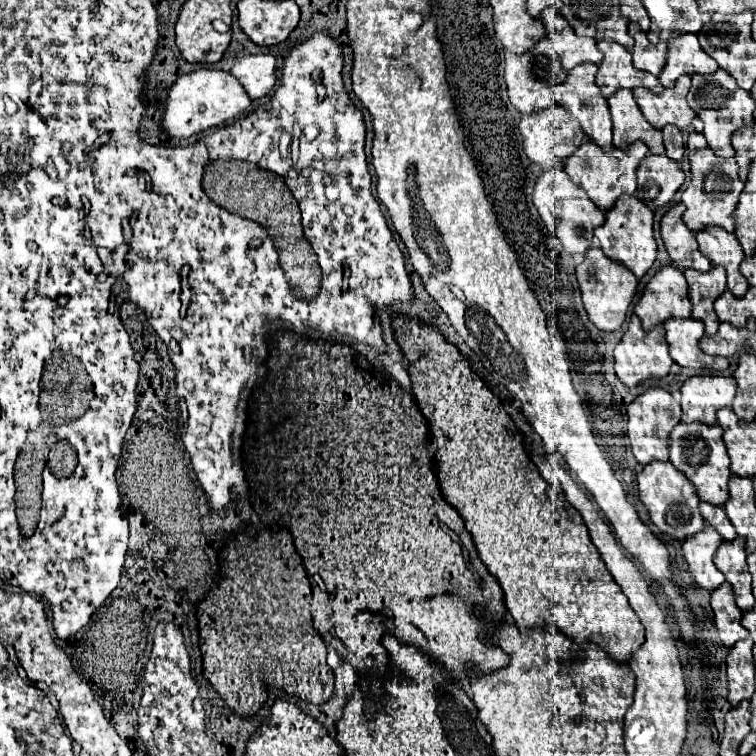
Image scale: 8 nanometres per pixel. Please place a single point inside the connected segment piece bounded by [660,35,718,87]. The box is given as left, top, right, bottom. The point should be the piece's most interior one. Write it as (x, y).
(685, 55)

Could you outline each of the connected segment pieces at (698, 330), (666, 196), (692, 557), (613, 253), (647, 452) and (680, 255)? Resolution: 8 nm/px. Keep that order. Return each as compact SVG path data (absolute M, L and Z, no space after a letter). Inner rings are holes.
M666 319L666 343L670 345L670 355L680 367L688 369L710 369L722 373L728 367L728 359L722 355L706 355L698 341L704 335L700 319Z
M646 155L636 171L636 177L638 189L634 195L650 209L668 205L684 183L684 171L680 169L680 163L674 163L674 159L666 155Z
M708 523L704 525L702 531L682 541L682 555L690 567L690 573L694 575L700 587L710 591L716 589L720 583L724 583L722 571L718 571L718 567L712 561L720 543L722 543L722 537Z
M618 199L618 203L614 203L614 207L606 213L606 221L602 223L602 227L598 227L594 231L604 253L610 259L622 261L636 277L642 277L652 267L652 263L656 259L652 217L654 217L654 213L638 199Z
M648 387L628 405L628 437L638 463L668 459L668 433L680 421L680 403L662 387Z
M684 203L672 205L660 221L660 237L664 241L664 247L672 259L674 265L680 269L696 269L696 271L708 271L712 263L698 251L698 241L694 237L694 231L690 231L684 221Z

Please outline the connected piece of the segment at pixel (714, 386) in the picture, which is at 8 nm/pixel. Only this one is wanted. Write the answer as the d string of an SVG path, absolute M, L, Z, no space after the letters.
M694 375L680 387L682 395L682 421L700 421L706 425L716 423L716 411L732 407L736 395L734 377L726 375Z

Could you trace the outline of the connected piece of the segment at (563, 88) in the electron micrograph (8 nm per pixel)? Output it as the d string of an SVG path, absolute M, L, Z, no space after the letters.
M584 63L584 65L578 65L574 69L568 71L568 77L564 83L556 85L554 89L554 99L556 103L560 103L566 111L570 111L570 115L574 115L580 123L580 127L584 129L584 133L594 141L598 143L602 149L610 149L612 147L612 121L610 121L610 111L608 111L608 103L606 99L602 97L600 89L596 87L594 83L594 77L596 77L596 71L598 71L598 65L594 63Z

